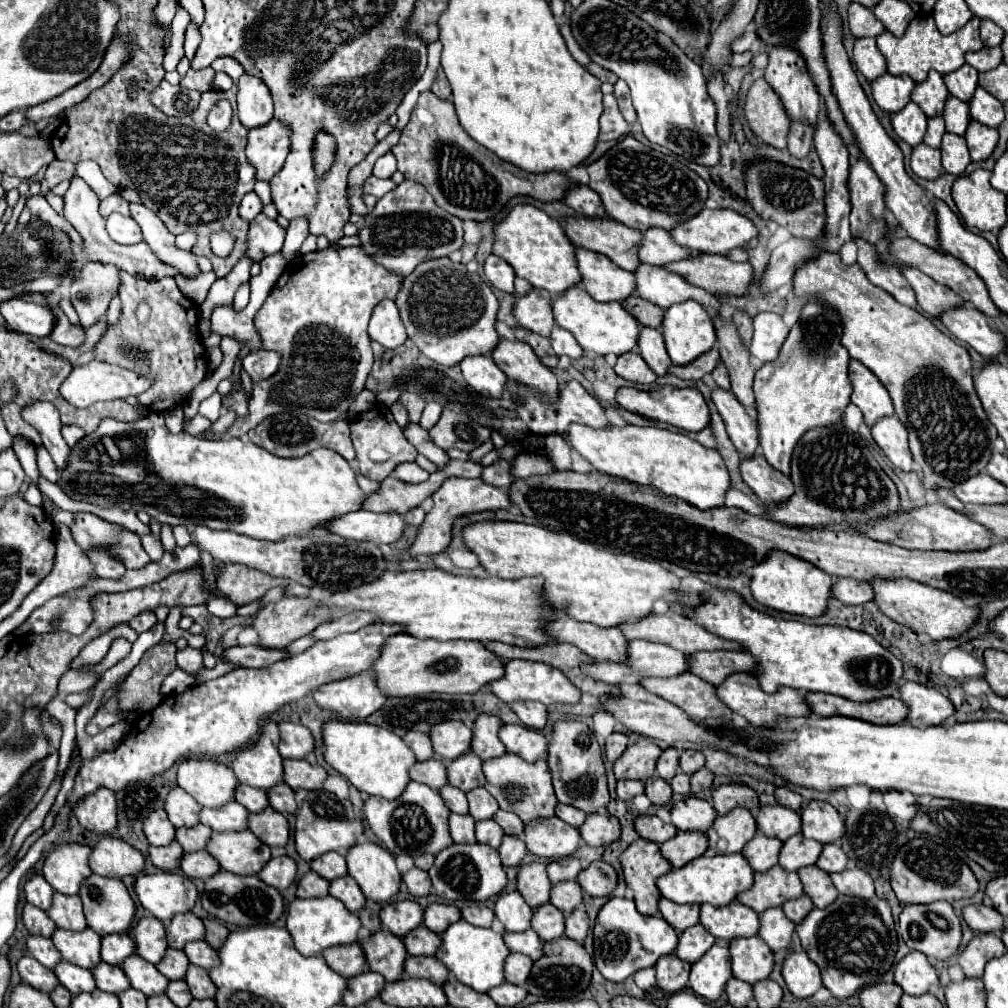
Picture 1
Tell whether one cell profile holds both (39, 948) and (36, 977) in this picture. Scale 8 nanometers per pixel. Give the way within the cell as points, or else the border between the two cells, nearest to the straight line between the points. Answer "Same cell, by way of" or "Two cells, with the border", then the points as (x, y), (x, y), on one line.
Two cells, with the border (28, 954), (28, 956), (37, 959), (37, 961), (39, 961), (41, 965), (47, 967), (47, 969), (53, 970)

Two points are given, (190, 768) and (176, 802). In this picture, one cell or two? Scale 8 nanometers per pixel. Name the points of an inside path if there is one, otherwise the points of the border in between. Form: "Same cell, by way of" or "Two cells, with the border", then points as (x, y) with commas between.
Two cells, with the border (177, 785), (189, 793), (193, 799), (196, 799), (202, 808)

